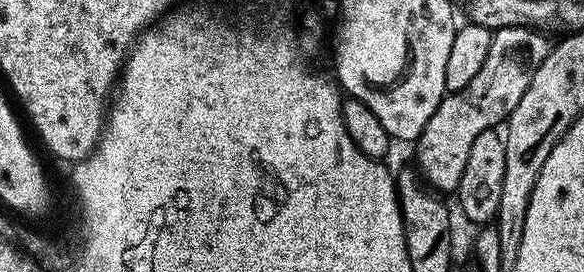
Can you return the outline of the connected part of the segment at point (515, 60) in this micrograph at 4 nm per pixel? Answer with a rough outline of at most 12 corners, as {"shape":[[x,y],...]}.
{"shape":[[493,32],[464,89],[443,95],[416,140],[416,170],[457,192],[472,141],[516,109],[552,43]]}

